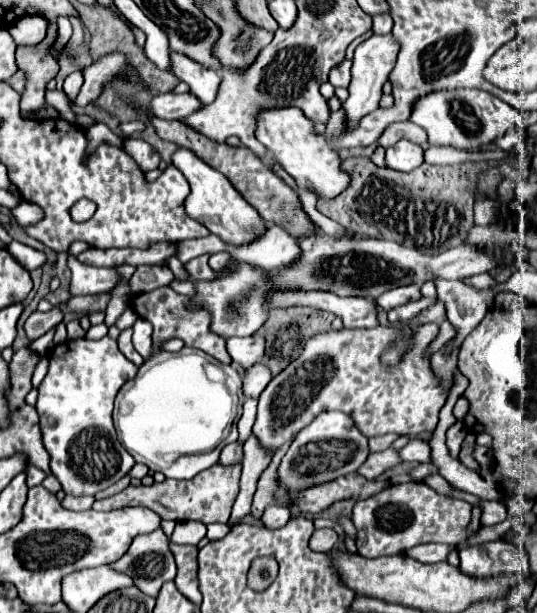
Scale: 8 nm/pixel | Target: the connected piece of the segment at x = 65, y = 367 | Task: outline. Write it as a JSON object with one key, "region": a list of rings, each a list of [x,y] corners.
{"region":[[[104,336],[100,340],[68,340],[66,344],[58,344],[50,356],[50,368],[46,378],[38,388],[36,410],[40,416],[42,442],[50,454],[50,470],[62,484],[64,492],[70,496],[94,496],[100,490],[106,490],[120,478],[124,478],[132,466],[134,458],[126,452],[126,448],[116,438],[116,430],[112,424],[112,408],[118,390],[136,376],[138,366],[134,366],[116,346],[116,340]]]}

